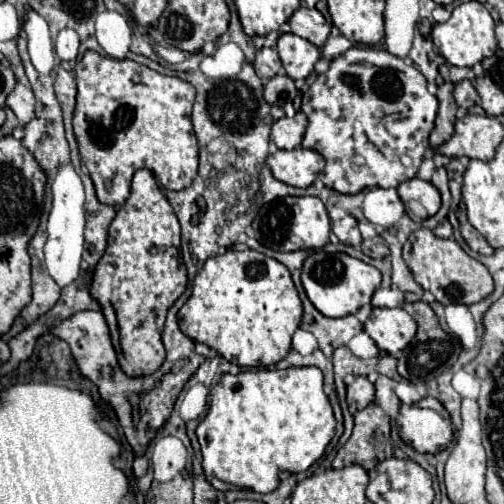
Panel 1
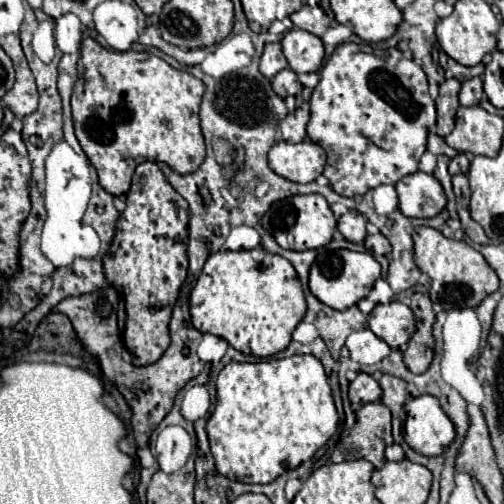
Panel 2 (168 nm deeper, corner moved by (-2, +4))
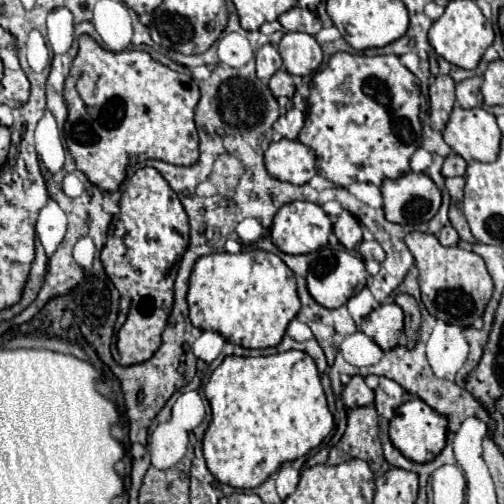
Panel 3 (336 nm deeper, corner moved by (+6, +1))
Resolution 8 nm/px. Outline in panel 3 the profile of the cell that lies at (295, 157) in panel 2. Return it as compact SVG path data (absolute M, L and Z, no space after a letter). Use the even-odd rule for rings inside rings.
M280 139L264 153L266 169L272 177L294 185L304 185L316 175L316 155L300 141Z

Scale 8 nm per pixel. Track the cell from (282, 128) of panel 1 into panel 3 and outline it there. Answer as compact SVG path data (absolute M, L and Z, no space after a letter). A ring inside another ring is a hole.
M288 109L274 123L274 131L286 139L296 139L298 133L302 131L302 127L304 127L304 113L298 109Z

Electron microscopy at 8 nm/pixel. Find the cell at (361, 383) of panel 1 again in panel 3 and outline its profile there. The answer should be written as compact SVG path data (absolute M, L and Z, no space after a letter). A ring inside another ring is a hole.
M360 375L352 377L350 383L344 387L342 391L342 399L346 407L364 407L364 405L372 405L374 403L374 391L366 387L364 379Z

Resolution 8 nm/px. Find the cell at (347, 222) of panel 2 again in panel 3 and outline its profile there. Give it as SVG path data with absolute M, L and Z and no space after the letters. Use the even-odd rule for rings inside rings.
M342 211L342 215L334 223L334 235L346 249L354 249L362 241L362 225L352 213Z

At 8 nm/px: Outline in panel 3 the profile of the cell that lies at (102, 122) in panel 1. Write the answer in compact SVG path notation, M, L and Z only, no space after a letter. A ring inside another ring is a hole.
M82 35L80 37L80 49L78 49L78 55L72 63L74 67L74 73L78 73L76 77L76 91L78 95L82 97L84 101L84 117L72 117L66 119L66 125L64 125L64 131L66 131L66 147L72 155L72 159L76 161L76 167L78 171L82 171L96 187L100 187L102 191L116 191L120 187L120 183L124 181L126 177L126 167L134 161L146 161L146 159L160 159L160 161L166 161L166 163L172 163L172 165L194 165L198 161L198 131L196 131L196 125L194 125L194 109L198 105L198 99L200 99L200 89L198 85L194 83L194 79L186 73L176 73L172 71L170 67L158 63L156 59L152 59L146 51L120 51L120 53L114 53L114 51L108 51L108 49L102 49L90 35Z

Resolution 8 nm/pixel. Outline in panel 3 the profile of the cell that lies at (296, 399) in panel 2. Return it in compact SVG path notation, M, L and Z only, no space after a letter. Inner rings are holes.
M286 351L286 353L276 353L276 355L262 355L262 357L236 357L236 355L230 355L226 357L218 367L216 371L210 375L210 381L206 383L204 387L204 395L206 399L210 401L210 407L212 407L212 421L208 425L208 431L204 435L204 457L206 457L206 463L208 463L208 469L212 471L212 475L220 481L220 483L226 483L226 485L232 485L236 489L254 489L258 487L260 483L264 483L282 463L286 461L294 461L298 457L304 457L310 449L318 447L322 443L322 439L329 435L334 429L335 423L332 413L326 403L326 395L324 395L324 389L322 389L322 383L320 383L320 375L318 375L318 369L316 369L316 363L314 359L304 353L304 351Z

